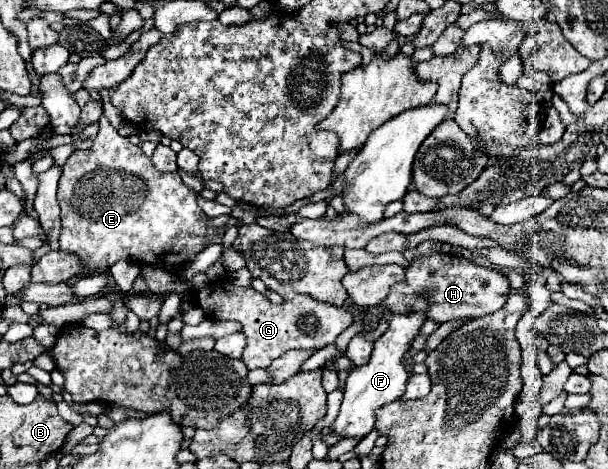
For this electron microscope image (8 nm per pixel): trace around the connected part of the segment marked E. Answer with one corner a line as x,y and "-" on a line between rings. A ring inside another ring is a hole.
105,115
99,119
99,133
93,139
91,149
75,151
63,165
57,199
63,221
59,245
69,253
79,255
89,265
89,273
109,271
109,267
119,259
139,261
141,265
179,267
203,251
203,239
215,231
205,227
209,217
199,209
195,191
181,181
181,175
177,171
157,171
141,147
133,145
127,137
121,137

